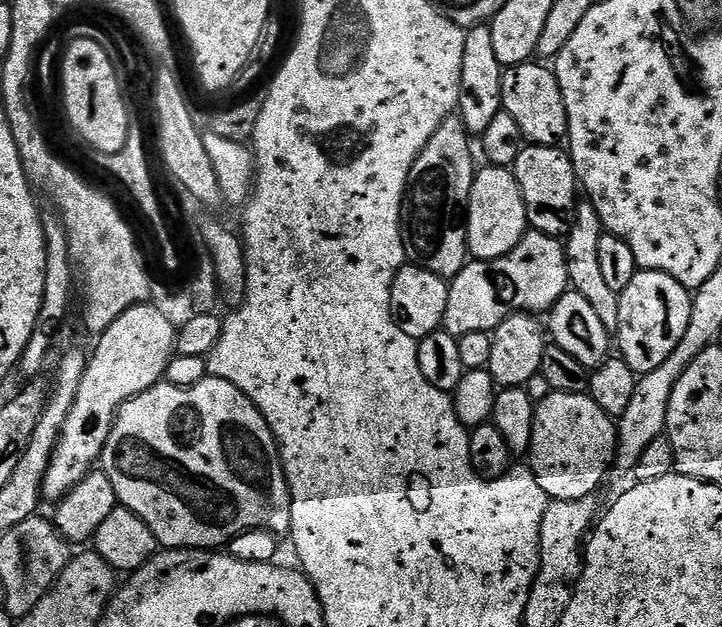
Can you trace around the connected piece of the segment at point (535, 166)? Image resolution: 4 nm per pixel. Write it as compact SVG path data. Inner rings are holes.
M528 144L521 147L514 171L522 190L529 225L548 236L563 237L571 228L578 207L578 181L571 156L560 146L551 148L541 144Z

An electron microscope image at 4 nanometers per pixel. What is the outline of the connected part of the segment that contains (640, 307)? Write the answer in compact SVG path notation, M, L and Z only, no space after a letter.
M647 270L637 271L636 277L626 286L626 290L620 293L620 318L618 327L620 327L620 352L619 359L630 366L630 370L637 374L643 374L662 366L666 358L674 350L676 340L664 337L664 327L667 326L668 320L677 320L683 322L690 318L692 309L692 292L683 288L670 274L665 272L649 272Z

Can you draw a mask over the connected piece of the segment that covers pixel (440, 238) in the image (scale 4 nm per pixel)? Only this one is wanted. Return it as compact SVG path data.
M459 115L446 117L434 130L428 144L418 154L408 175L408 185L404 191L404 201L400 211L400 233L404 243L405 257L420 268L430 270L445 278L456 276L464 269L469 259L468 230L466 227L466 205L472 189L472 179L476 177L477 165L472 165L472 148L468 131Z

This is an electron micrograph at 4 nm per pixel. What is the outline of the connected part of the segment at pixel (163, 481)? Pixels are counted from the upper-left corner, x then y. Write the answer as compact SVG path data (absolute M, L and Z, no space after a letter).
M207 375L202 382L198 382L192 388L179 388L173 384L161 382L155 384L150 390L130 398L116 414L116 421L112 423L112 429L106 438L106 446L104 453L100 455L99 463L114 486L117 501L134 514L138 514L138 518L142 518L142 522L150 526L157 545L165 549L220 546L232 540L237 533L248 529L268 529L273 534L287 533L291 529L292 498L289 494L288 483L285 481L284 467L280 464L280 449L276 439L272 437L270 426L266 418L262 418L258 406L254 406L254 402L250 402L250 398L246 398L246 394L238 390L238 386L217 376Z

